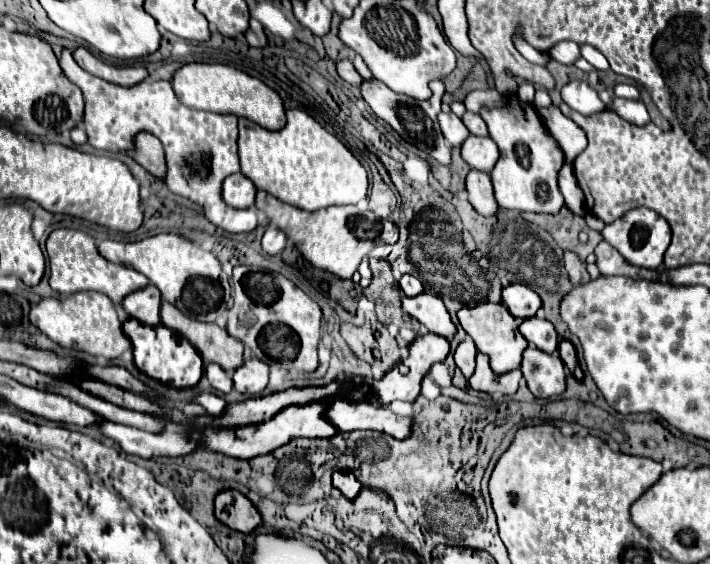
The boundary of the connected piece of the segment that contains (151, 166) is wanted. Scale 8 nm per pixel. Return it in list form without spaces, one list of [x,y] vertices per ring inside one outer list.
[[[141,132],[135,136],[135,148],[127,152],[137,164],[141,164],[147,172],[151,172],[157,178],[165,178],[165,154],[161,142],[147,134]]]

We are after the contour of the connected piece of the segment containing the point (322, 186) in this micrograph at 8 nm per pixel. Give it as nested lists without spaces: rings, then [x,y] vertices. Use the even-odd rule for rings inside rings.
[[[287,110],[287,126],[277,132],[265,130],[247,118],[239,118],[237,144],[241,174],[249,178],[257,190],[265,190],[281,202],[285,200],[301,210],[321,210],[335,204],[357,204],[367,196],[367,172],[361,162],[303,110]]]

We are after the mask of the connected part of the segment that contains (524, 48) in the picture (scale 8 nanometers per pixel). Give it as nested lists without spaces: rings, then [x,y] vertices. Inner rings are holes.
[[[515,36],[515,46],[517,46],[517,50],[519,50],[529,62],[539,64],[539,66],[547,66],[547,62],[549,62],[549,54],[531,48],[523,38],[517,38],[517,36]]]

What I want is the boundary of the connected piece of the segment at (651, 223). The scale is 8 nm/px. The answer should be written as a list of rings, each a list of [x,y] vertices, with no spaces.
[[[639,208],[639,210],[627,212],[623,218],[615,220],[609,226],[605,226],[603,228],[603,238],[613,248],[617,248],[617,252],[629,264],[633,264],[637,268],[657,270],[661,266],[661,262],[663,262],[667,246],[671,244],[671,228],[669,228],[669,222],[661,214],[657,214],[657,212],[649,210],[649,208]]]

